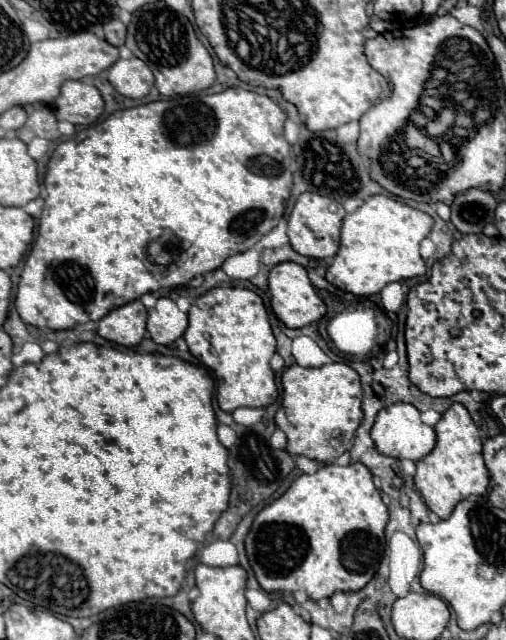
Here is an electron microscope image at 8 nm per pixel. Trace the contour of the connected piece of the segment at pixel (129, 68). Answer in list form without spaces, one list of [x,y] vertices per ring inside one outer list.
[[[132,57],[132,59],[118,59],[108,71],[106,79],[110,85],[124,97],[130,99],[142,99],[150,93],[150,87],[154,85],[154,75],[144,65],[144,61]]]

